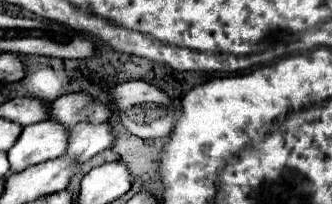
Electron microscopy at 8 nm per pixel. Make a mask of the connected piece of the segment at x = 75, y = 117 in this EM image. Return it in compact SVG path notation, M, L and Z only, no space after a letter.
M66 94L48 104L48 120L60 122L66 130L78 122L106 122L110 118L108 106L92 100L86 94Z

